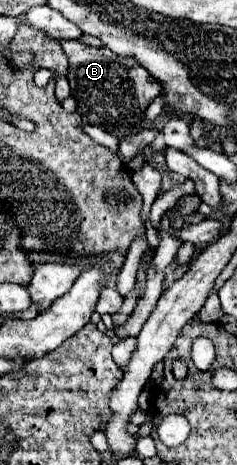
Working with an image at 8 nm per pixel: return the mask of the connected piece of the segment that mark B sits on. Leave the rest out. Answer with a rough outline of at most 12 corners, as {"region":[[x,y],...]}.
{"region":[[61,40],[83,122],[139,126],[161,84],[131,58]]}

